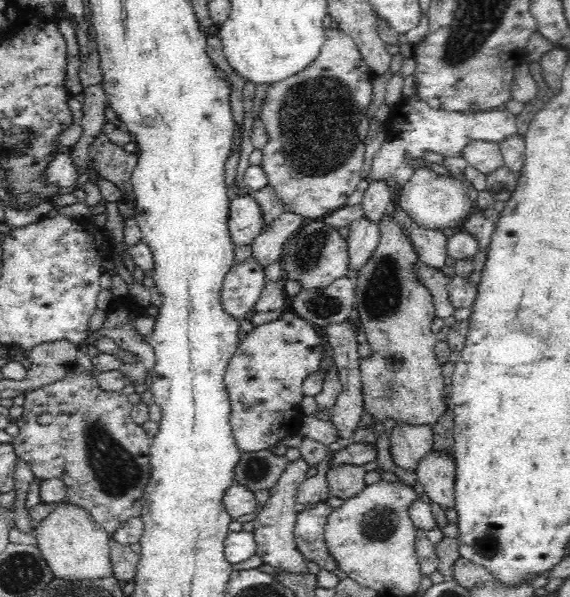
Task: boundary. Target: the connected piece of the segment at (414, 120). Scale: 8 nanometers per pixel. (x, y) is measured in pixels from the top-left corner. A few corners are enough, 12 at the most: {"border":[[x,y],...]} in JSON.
{"border":[[419,93],[390,107],[372,177],[392,182],[385,214],[429,154],[518,134],[505,110],[451,112]]}

